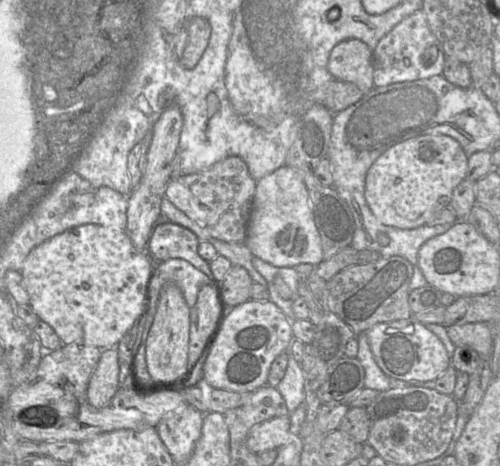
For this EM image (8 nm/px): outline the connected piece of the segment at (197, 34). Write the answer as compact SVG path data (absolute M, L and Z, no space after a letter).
M193 18L188 22L186 32L187 41L181 57L181 64L186 69L193 69L208 45L211 26L204 18Z

